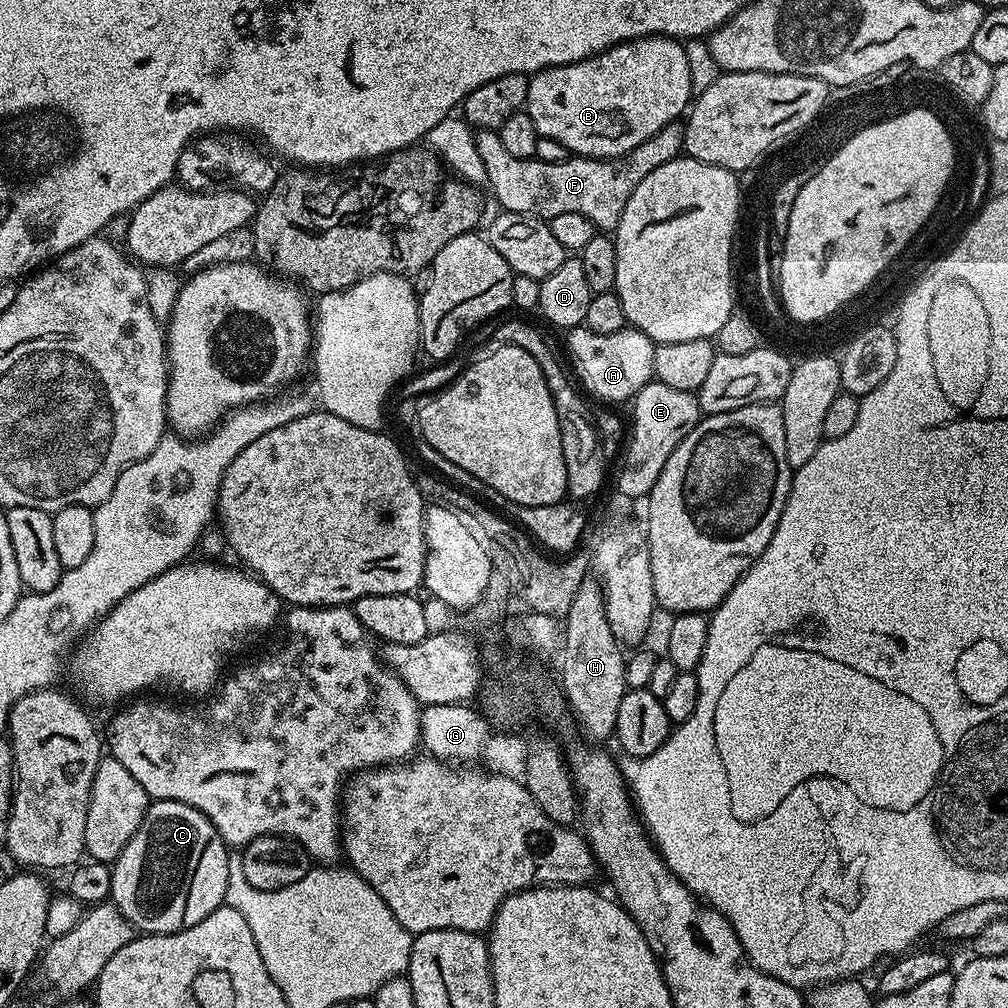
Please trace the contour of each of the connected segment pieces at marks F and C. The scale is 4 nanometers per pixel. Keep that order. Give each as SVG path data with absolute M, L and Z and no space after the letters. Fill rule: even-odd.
M679 123L667 124L654 138L646 138L642 146L634 146L621 156L609 160L595 160L589 156L569 155L565 160L544 161L537 158L519 160L514 154L506 154L506 146L502 146L499 131L480 130L475 133L478 155L482 157L482 166L486 166L486 184L492 187L492 196L501 205L505 212L539 216L542 220L550 221L554 214L582 214L582 218L590 218L590 222L597 230L614 230L622 218L622 210L626 210L626 202L630 202L630 194L653 170L658 170L666 162L676 159L681 155L684 147L684 130Z
M152 800L148 813L142 818L142 826L138 826L134 838L126 842L122 854L118 854L112 864L111 903L131 922L137 933L161 936L186 930L224 904L226 878L230 878L229 851L229 845L225 844L216 827L198 810L177 800Z

